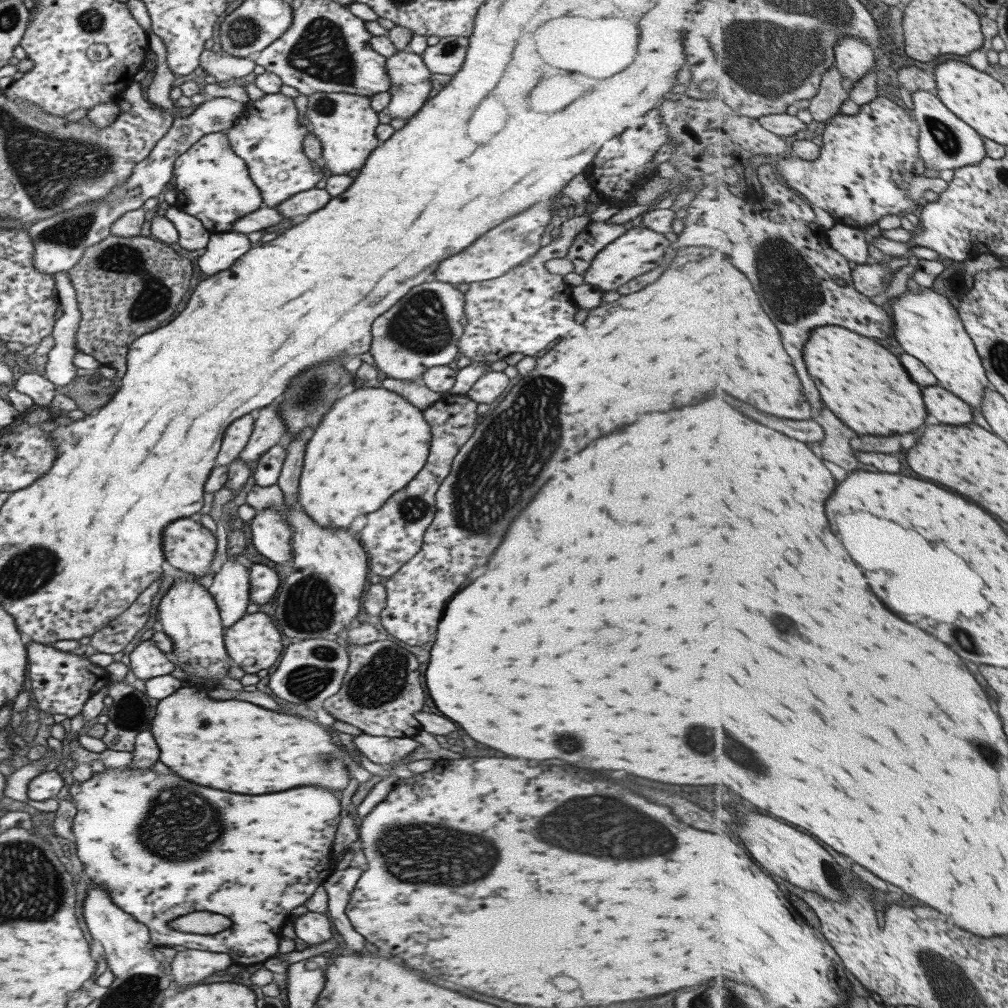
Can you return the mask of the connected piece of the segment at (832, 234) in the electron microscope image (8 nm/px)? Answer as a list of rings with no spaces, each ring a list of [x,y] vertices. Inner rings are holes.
[[[836,223],[828,232],[831,245],[847,256],[854,265],[866,264],[870,258],[868,236],[864,228],[856,228],[847,224]]]

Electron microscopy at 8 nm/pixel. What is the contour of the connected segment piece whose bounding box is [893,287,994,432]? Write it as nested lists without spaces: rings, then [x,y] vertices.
[[[921,287],[918,293],[907,290],[896,297],[893,313],[896,316],[896,336],[908,354],[928,364],[944,388],[955,392],[972,405],[974,423],[993,432],[992,426],[984,418],[984,398],[987,398],[988,389],[994,387],[988,376],[987,365],[968,332],[959,308],[944,293],[934,288]]]

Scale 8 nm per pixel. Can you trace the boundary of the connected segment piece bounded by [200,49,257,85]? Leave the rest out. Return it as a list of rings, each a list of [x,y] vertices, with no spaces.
[[[204,49],[200,56],[200,66],[219,84],[225,85],[229,79],[241,79],[254,71],[256,62],[253,57],[236,57],[216,55],[212,49]]]

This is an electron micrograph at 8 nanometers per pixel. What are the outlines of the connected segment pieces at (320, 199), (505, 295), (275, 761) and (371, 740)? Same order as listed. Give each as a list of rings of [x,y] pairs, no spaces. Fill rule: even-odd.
[[[314,187],[291,196],[288,200],[284,200],[283,203],[276,206],[276,208],[285,218],[308,216],[312,212],[323,208],[331,197],[326,189]]]
[[[589,216],[574,217],[568,220],[564,230],[560,230],[560,236],[547,246],[540,247],[540,250],[528,259],[527,264],[519,264],[511,268],[500,278],[469,284],[469,289],[465,293],[466,304],[464,304],[464,316],[468,319],[468,323],[464,326],[464,334],[458,342],[461,357],[470,357],[471,362],[489,364],[497,360],[505,360],[506,357],[516,352],[533,357],[544,348],[548,348],[548,344],[552,344],[554,340],[564,338],[576,326],[574,314],[578,308],[571,295],[572,287],[564,281],[562,275],[549,272],[544,264],[552,258],[564,258],[574,243],[576,235],[589,223]]]
[[[197,686],[181,687],[160,700],[150,728],[160,747],[159,761],[170,766],[182,778],[194,778],[194,782],[202,786],[238,794],[264,794],[300,786],[322,786],[340,795],[340,791],[350,782],[348,764],[353,758],[350,750],[342,744],[334,744],[330,732],[320,724],[294,714],[290,716],[266,710],[244,700],[214,700]]]
[[[366,733],[356,735],[353,742],[368,760],[381,765],[406,760],[418,746],[421,746],[413,737],[390,738]]]

